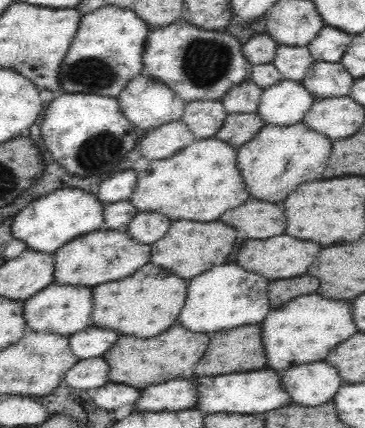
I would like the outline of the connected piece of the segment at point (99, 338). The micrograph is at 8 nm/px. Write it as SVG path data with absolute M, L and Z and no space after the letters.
M90 325L88 328L75 332L68 337L70 348L78 360L102 357L118 340L118 332L98 325Z

